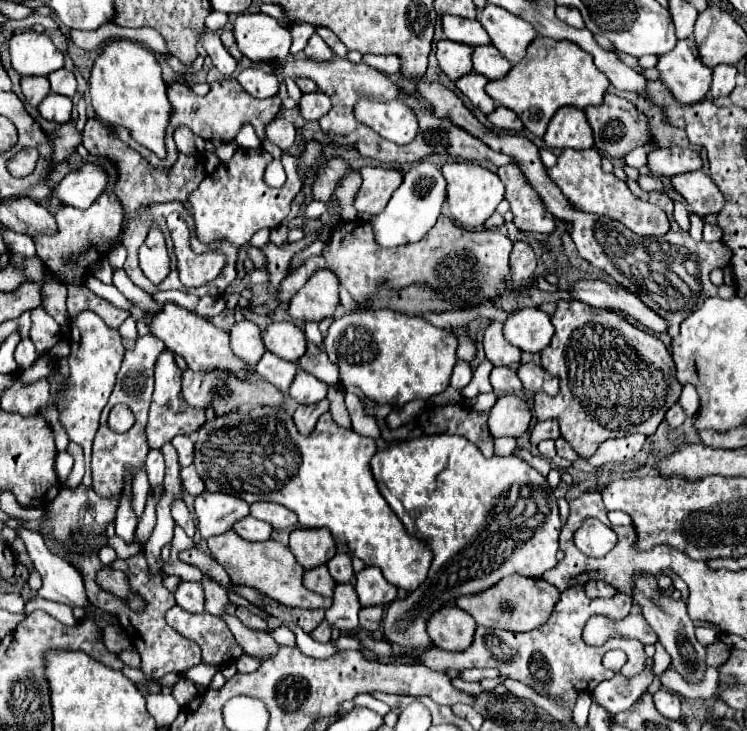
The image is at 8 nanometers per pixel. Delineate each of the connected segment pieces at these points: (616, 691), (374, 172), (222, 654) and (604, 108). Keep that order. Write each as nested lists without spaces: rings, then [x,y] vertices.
[[[648,659],[648,667],[640,675],[636,675],[632,679],[616,673],[612,679],[602,681],[594,689],[592,699],[598,701],[610,715],[616,715],[620,711],[630,709],[640,699],[640,695],[646,693],[646,689],[654,681],[650,665],[652,665],[652,659]]]
[[[362,167],[360,177],[362,185],[354,197],[354,207],[358,213],[380,213],[402,183],[400,171],[384,167]]]
[[[176,605],[166,613],[166,623],[180,635],[196,641],[202,649],[202,661],[208,665],[224,665],[228,659],[242,655],[242,647],[238,647],[220,617],[210,613],[192,615]]]
[[[606,93],[604,95],[604,101],[602,105],[598,107],[586,107],[586,117],[588,117],[588,123],[594,131],[594,141],[596,141],[596,149],[600,153],[606,153],[614,159],[622,159],[628,151],[632,151],[634,147],[638,145],[644,145],[648,139],[652,139],[650,131],[648,131],[648,123],[646,123],[646,117],[626,99],[618,97],[618,95],[612,95],[612,93]]]

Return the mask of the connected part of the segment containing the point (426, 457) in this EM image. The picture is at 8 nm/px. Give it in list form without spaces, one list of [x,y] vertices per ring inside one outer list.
[[[428,435],[418,439],[406,439],[392,443],[386,449],[378,449],[370,459],[370,471],[382,497],[392,511],[404,523],[406,531],[414,537],[430,537],[426,543],[432,547],[434,561],[428,579],[408,597],[390,603],[384,617],[384,639],[402,643],[406,647],[430,647],[432,641],[426,635],[426,619],[448,601],[458,595],[480,593],[496,585],[502,577],[520,573],[524,577],[540,577],[552,569],[558,553],[560,517],[556,497],[546,477],[532,469],[520,457],[490,457],[486,459],[474,443],[460,435]]]

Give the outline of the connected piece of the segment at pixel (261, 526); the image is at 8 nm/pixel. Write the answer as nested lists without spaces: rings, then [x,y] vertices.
[[[248,515],[248,517],[240,519],[240,521],[236,521],[232,531],[236,531],[246,541],[266,541],[266,539],[270,539],[272,527],[268,523],[264,523],[264,521],[258,521],[256,517]]]

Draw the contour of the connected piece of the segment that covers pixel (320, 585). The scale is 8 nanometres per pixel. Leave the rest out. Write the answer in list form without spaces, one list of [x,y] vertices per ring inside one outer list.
[[[320,565],[316,569],[306,571],[304,573],[304,583],[306,583],[306,589],[310,589],[314,593],[320,593],[324,597],[332,597],[334,587],[336,587],[336,581],[328,573],[328,567],[326,565]]]

